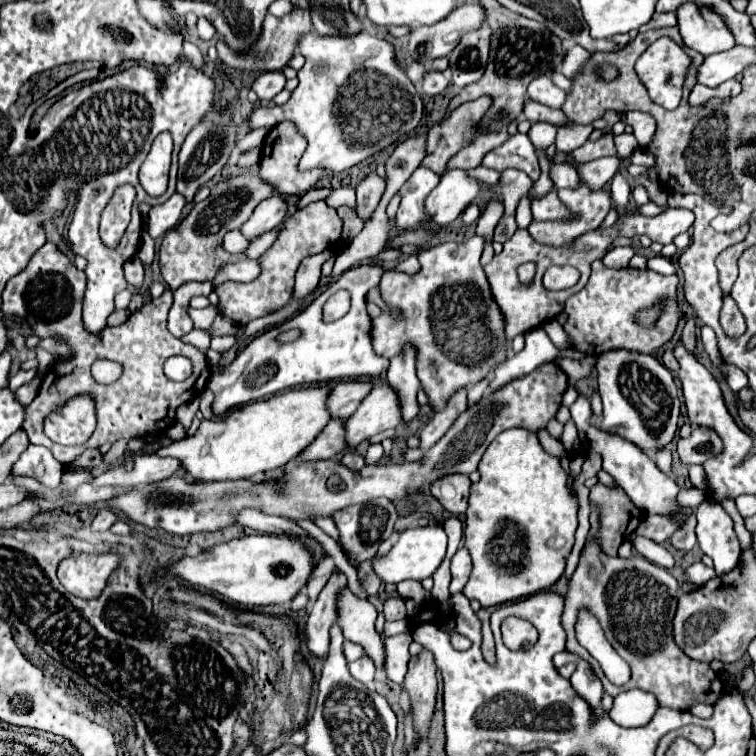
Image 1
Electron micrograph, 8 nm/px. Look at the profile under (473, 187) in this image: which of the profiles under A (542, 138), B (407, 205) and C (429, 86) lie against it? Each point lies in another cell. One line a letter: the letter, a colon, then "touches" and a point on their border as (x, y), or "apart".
A: apart
B: touches (427, 198)
C: apart

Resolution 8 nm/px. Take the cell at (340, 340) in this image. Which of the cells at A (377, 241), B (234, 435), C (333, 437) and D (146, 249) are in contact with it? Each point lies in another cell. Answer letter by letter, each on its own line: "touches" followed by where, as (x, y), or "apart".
A: touches (348, 269)
B: touches (269, 396)
C: apart
D: apart

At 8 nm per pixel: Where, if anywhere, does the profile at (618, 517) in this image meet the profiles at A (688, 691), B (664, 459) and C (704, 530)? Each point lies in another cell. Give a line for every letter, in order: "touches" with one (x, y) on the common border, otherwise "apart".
A: touches (598, 536)
B: apart
C: apart

